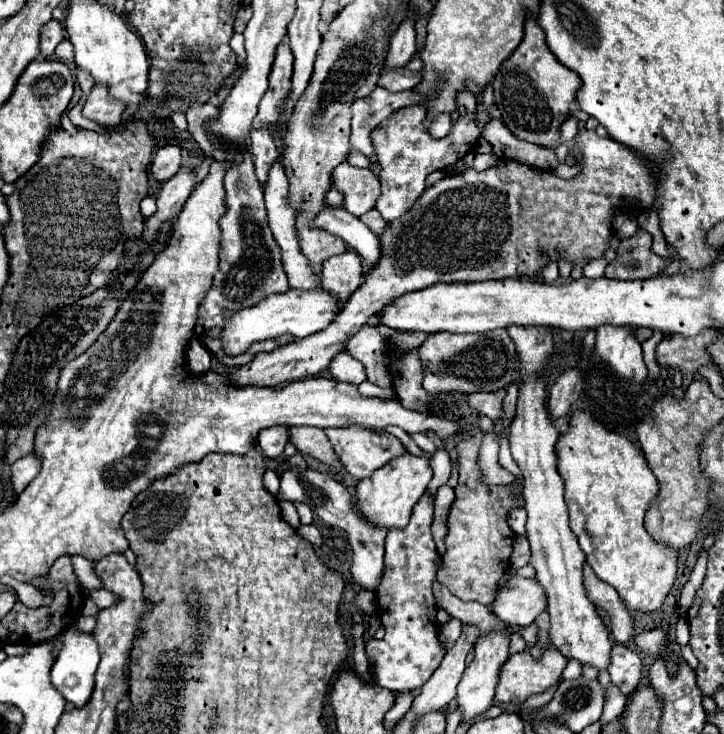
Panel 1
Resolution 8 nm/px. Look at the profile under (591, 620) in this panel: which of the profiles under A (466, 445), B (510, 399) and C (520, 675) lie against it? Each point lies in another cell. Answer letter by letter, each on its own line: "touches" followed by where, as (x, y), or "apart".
A: touches (522, 494)
B: touches (516, 401)
C: touches (560, 651)

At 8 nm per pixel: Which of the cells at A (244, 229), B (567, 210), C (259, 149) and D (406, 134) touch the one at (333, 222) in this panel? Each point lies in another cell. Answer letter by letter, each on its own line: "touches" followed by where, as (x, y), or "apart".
A: apart
B: touches (381, 253)
C: apart
D: apart

